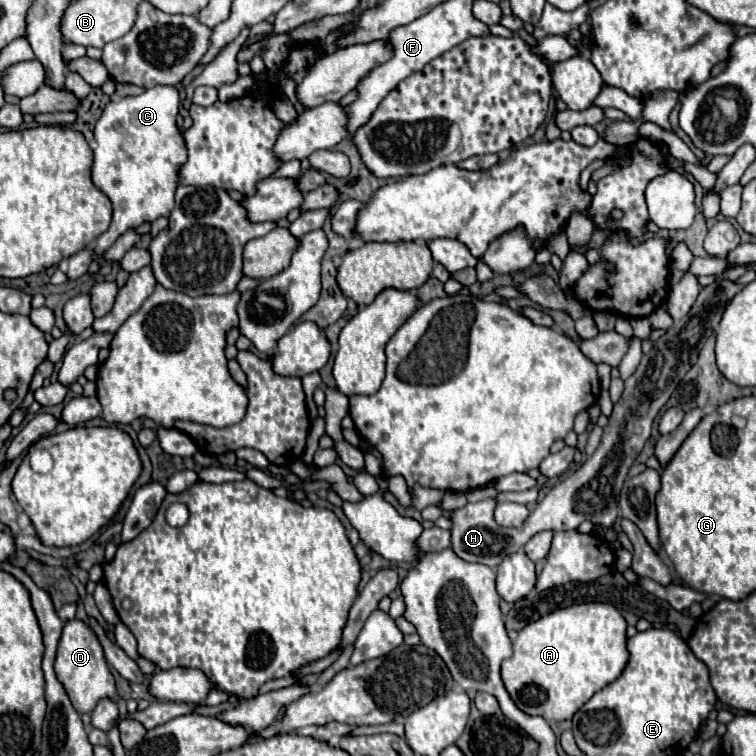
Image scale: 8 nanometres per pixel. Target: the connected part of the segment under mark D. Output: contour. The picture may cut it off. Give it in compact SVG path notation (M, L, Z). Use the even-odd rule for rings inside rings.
M80 620L66 622L66 626L62 630L62 638L58 642L58 650L56 650L54 672L56 672L56 678L64 686L66 694L78 714L92 712L92 708L104 696L117 695L116 688L114 688L114 676L108 670L102 646L100 646L98 638L94 636L94 632L90 630L90 626Z

